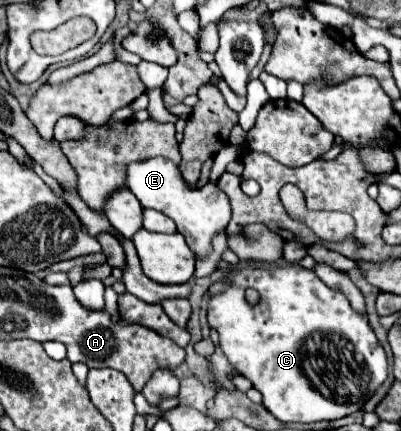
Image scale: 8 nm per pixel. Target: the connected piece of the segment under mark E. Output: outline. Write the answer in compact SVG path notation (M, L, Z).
M165 158L133 162L127 170L127 186L139 198L143 208L159 210L169 216L177 224L177 230L185 236L187 246L193 250L193 254L201 258L213 252L213 236L225 230L231 220L231 202L223 190L213 182L207 182L203 188L187 186L177 166Z

